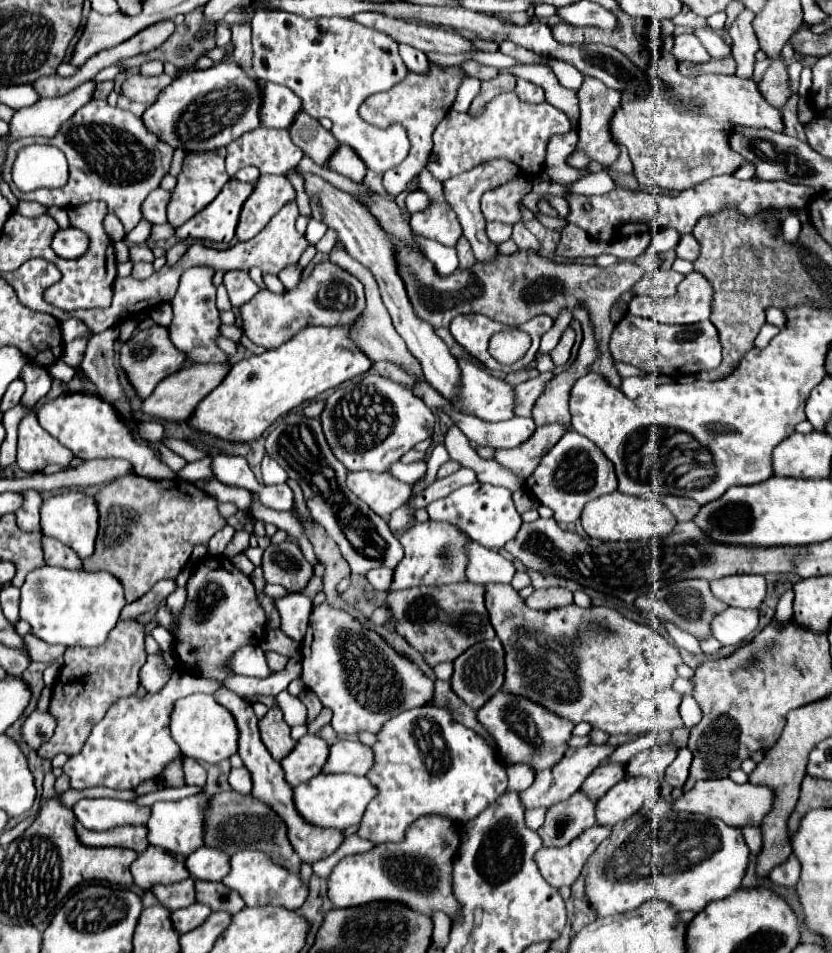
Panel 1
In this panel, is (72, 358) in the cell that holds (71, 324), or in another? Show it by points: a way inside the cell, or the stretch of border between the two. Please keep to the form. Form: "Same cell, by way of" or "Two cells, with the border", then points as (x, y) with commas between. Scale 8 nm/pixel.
Two cells, with the border (64, 343), (69, 343), (73, 340), (82, 339), (84, 337), (90, 337)

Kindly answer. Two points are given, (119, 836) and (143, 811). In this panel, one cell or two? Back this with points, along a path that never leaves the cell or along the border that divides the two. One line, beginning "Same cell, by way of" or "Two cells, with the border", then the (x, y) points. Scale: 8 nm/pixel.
Two cells, with the border (78, 823), (81, 823), (87, 830), (94, 831), (105, 831), (110, 830), (111, 828), (118, 828), (119, 826), (146, 825)

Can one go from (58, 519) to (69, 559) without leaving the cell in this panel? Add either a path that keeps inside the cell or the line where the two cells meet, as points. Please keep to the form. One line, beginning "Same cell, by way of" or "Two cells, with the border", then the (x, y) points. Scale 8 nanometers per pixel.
Two cells, with the border (42, 533), (52, 536), (54, 539), (65, 544), (65, 546), (72, 548), (82, 559)

